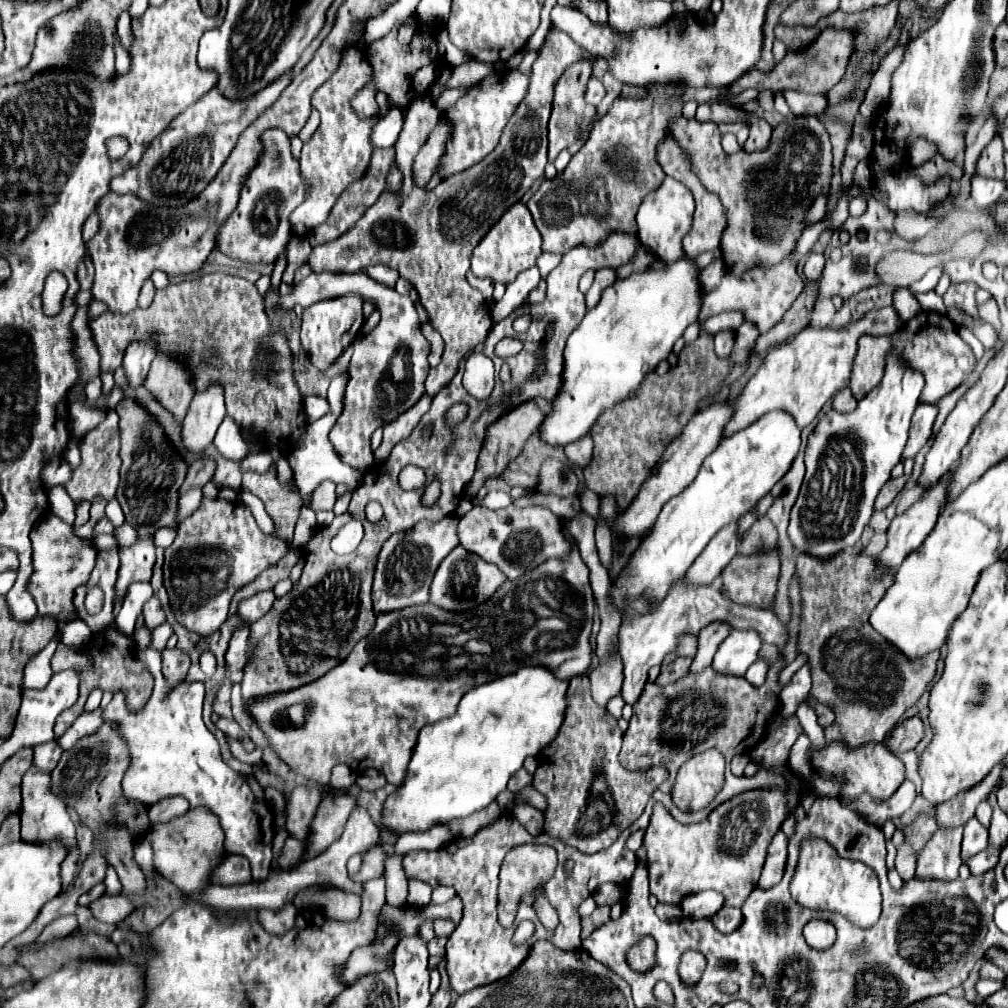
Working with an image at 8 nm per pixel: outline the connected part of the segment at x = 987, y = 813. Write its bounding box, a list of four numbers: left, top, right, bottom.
[975,800,991,828]

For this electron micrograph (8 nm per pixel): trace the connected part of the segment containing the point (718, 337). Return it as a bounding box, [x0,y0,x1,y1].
[715,330,735,358]

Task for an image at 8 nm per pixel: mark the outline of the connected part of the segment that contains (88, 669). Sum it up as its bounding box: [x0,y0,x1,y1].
[51,630,153,740]

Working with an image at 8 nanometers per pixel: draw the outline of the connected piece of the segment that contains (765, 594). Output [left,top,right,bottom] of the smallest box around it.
[721,550,779,608]

